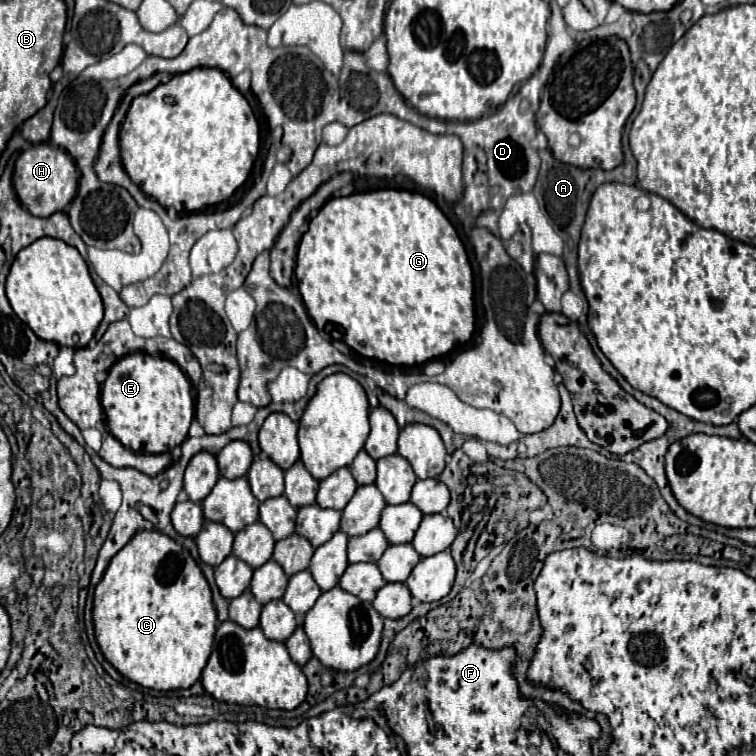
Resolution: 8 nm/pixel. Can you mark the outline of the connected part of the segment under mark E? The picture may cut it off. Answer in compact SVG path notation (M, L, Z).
M134 352L118 360L102 384L102 408L108 432L140 454L162 454L182 444L194 420L192 384L176 362Z

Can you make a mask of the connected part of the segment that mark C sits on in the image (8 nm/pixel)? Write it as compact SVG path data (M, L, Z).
M138 532L110 562L104 578L94 592L94 628L96 640L104 658L128 680L160 692L190 688L200 680L200 674L212 652L216 632L216 608L212 604L210 586L190 556L180 544L160 532Z

